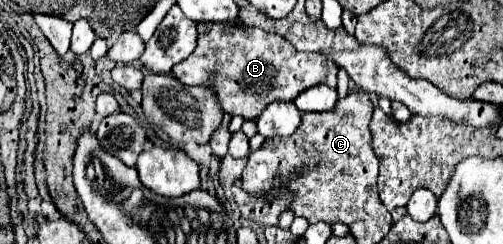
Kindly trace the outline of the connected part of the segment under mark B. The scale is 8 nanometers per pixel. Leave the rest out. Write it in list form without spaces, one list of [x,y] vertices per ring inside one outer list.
[[[239,19],[227,23],[199,23],[199,37],[195,51],[177,63],[171,71],[185,85],[213,85],[217,87],[219,103],[225,113],[241,115],[255,121],[263,109],[273,101],[293,101],[301,91],[325,83],[329,73],[329,87],[337,87],[339,67],[325,59],[325,55],[301,53],[287,39],[267,33],[257,27],[247,27]]]

